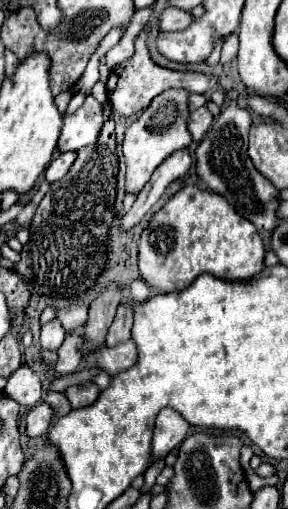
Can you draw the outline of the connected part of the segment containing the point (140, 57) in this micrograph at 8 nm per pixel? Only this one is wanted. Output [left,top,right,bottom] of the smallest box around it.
[108,29,216,117]

